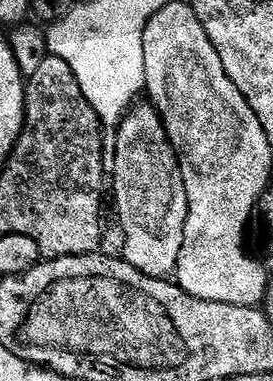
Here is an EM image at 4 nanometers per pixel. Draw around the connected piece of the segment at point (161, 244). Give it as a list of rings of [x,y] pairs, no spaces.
[[[142,103],[126,113],[122,125],[116,130],[114,156],[112,152],[114,208],[122,227],[120,256],[136,266],[140,274],[166,278],[177,269],[180,246],[184,246],[188,194],[184,190],[178,156],[170,145],[170,135],[166,133],[162,119],[153,104]]]

